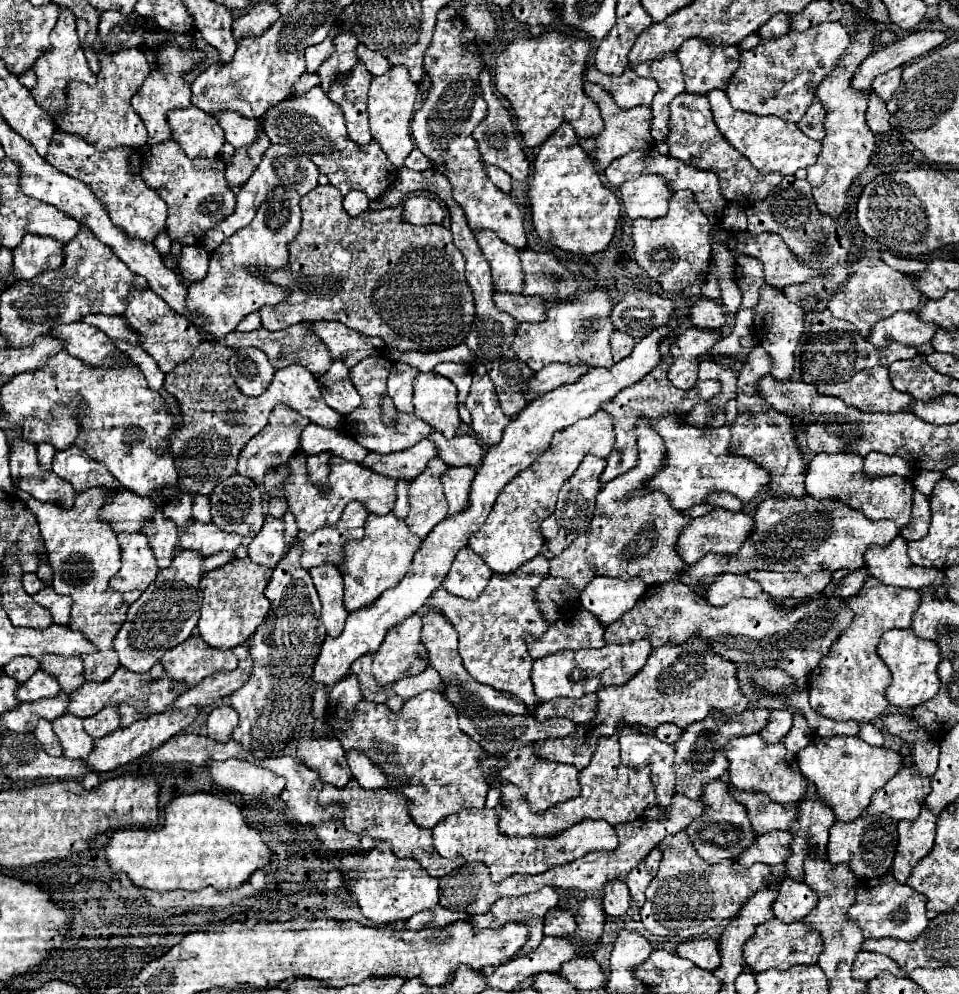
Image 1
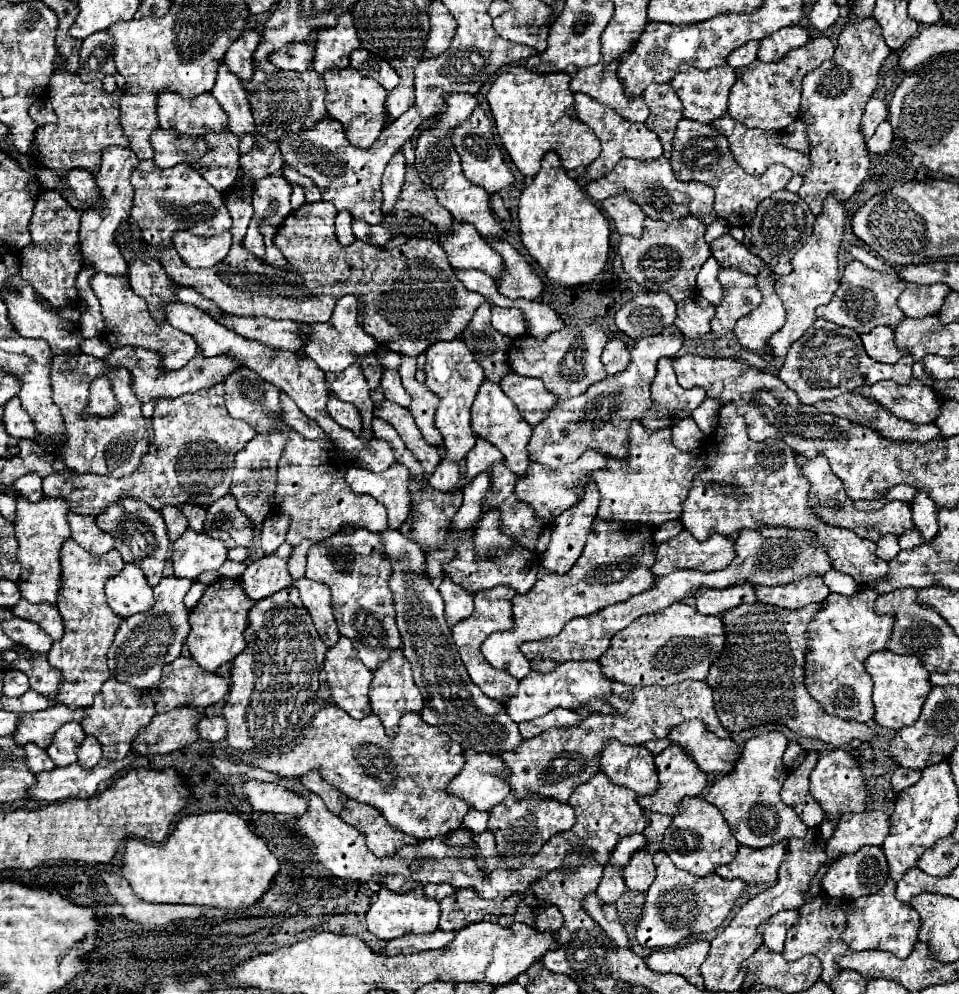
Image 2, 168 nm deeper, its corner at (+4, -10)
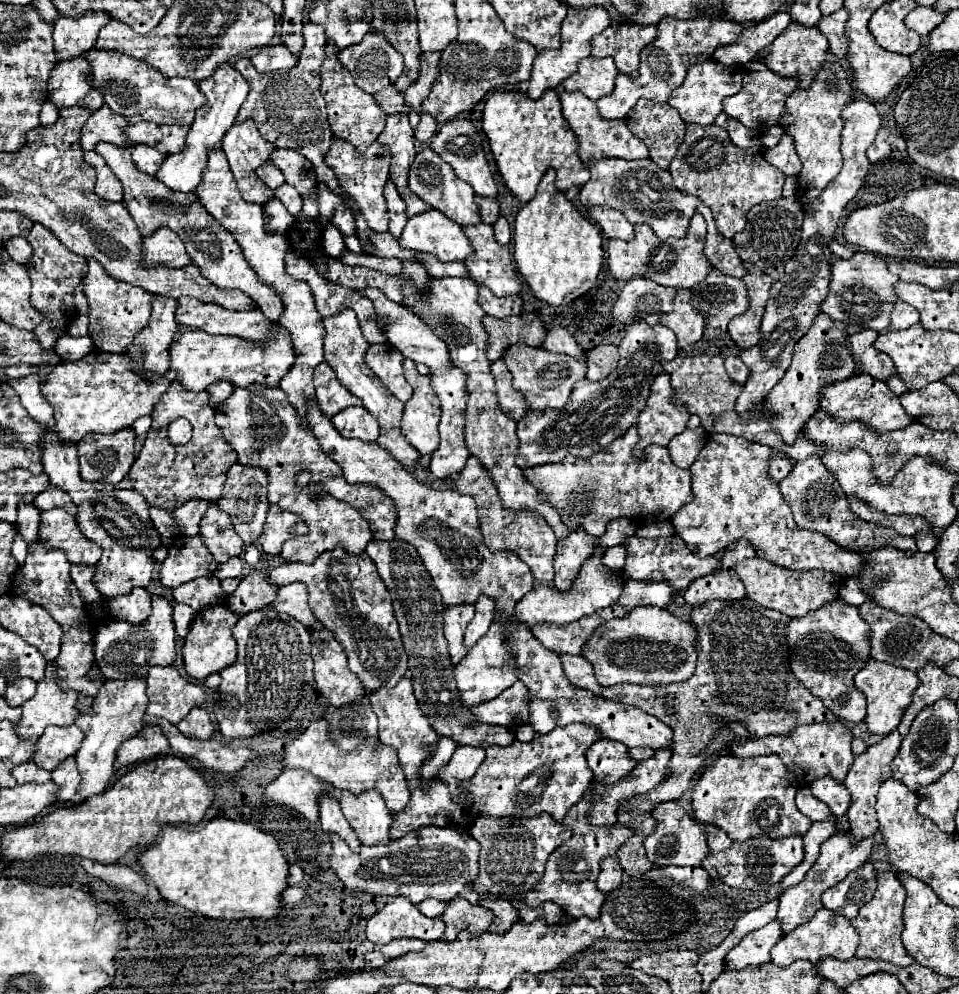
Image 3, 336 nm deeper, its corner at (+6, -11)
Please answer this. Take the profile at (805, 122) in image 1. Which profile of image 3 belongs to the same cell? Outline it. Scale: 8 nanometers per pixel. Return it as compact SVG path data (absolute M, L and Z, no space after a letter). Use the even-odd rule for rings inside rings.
M782 134L780 142L774 148L768 148L764 152L764 158L776 166L778 170L782 170L786 176L796 176L802 170L802 162L794 150L794 138Z

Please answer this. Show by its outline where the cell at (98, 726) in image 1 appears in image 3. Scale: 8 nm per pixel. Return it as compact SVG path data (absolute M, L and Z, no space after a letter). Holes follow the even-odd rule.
M76 756L66 758L66 762L62 762L54 772L52 772L52 782L58 784L58 802L68 802L74 798L82 776L78 774L78 766L76 766Z

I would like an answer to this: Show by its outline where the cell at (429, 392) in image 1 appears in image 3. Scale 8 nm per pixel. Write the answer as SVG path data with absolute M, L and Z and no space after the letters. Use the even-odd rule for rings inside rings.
M404 358L404 376L408 384L414 388L412 398L404 404L402 416L402 432L408 442L420 450L422 456L432 454L438 446L438 420L440 406L434 390L430 388L430 378L420 376L416 371L416 362Z

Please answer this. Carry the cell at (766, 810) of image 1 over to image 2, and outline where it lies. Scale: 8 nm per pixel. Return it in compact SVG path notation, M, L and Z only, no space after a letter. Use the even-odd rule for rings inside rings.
M768 731L752 737L744 745L744 751L736 761L732 773L718 777L704 797L708 803L722 811L732 829L732 835L738 839L740 845L760 849L782 839L804 837L804 833L808 831L808 825L794 813L792 807L788 807L780 799L782 783L790 773L782 761L786 745L788 739L778 731Z

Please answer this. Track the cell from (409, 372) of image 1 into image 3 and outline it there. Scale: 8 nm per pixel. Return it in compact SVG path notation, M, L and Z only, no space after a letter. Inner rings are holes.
M388 342L372 344L366 354L366 364L400 402L406 402L412 396L412 388L402 374L402 354L394 350L394 346Z

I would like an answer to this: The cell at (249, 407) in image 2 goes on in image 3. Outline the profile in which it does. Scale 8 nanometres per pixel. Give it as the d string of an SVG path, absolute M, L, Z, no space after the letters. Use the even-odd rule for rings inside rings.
M256 382L254 386L246 388L236 386L234 394L230 394L230 398L226 398L226 402L216 408L216 424L222 428L224 438L236 450L238 462L260 466L268 472L268 500L272 504L278 504L282 510L294 512L304 518L308 532L302 538L292 538L282 546L280 556L284 560L314 562L318 554L332 550L338 544L354 554L364 552L368 540L372 538L372 530L361 513L330 495L322 495L318 500L310 494L310 486L316 486L326 478L342 476L342 468L334 460L330 460L330 456L326 456L318 446L314 430L300 424L298 410L294 410L294 406L288 402L282 388L270 388ZM302 470L310 470L310 482L298 488L296 478Z

